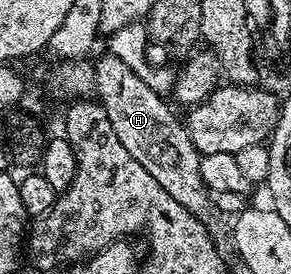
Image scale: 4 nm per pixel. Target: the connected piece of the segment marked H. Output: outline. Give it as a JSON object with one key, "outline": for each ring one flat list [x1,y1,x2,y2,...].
{"outline":[[109,53,103,55,93,64,94,91,112,125,112,133,120,137,120,145,124,145,124,149,128,149,128,153,132,153,132,157,136,157,136,161,140,161,140,165,144,165,144,169,148,169,148,173,152,173,152,177,156,177,156,181,160,181,160,185,164,185,164,190,176,197,176,201,180,201,184,209,199,217,211,214,209,193,200,177,202,155,199,152,199,144,190,136,187,124,181,118,178,120,173,109,166,103,168,101,156,93,134,70,128,68,124,61]]}

